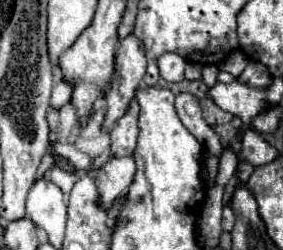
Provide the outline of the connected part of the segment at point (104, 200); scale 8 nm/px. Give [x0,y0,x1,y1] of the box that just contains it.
[86,157,136,211]

